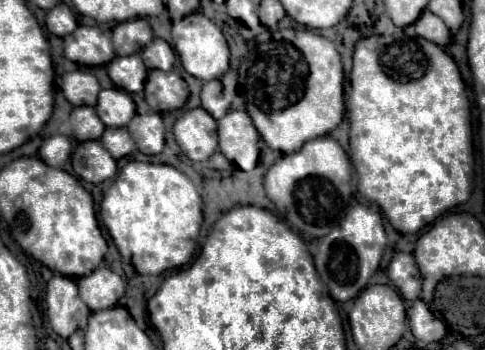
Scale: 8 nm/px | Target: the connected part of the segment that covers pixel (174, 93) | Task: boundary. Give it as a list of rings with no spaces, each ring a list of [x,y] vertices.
[[[151,71],[145,83],[145,101],[153,111],[175,111],[189,97],[187,83],[173,71]]]

